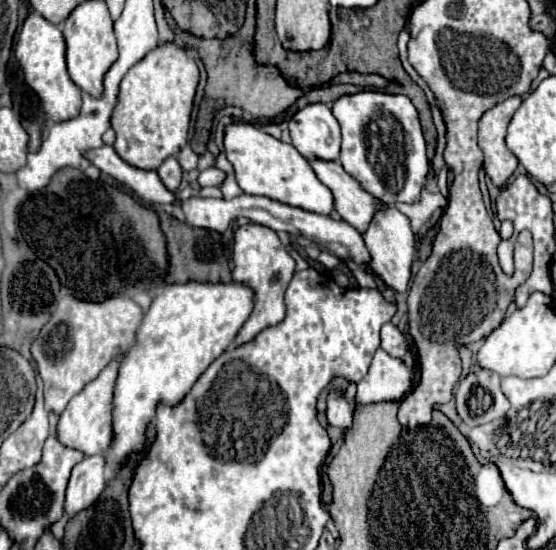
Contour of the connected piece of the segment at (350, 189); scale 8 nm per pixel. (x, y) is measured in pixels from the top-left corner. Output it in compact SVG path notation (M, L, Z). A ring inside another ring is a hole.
M310 160L316 176L332 190L336 212L344 222L354 226L360 234L366 232L366 226L370 226L374 214L388 204L374 198L370 192L366 192L358 180L354 180L338 160L324 162L324 160Z

